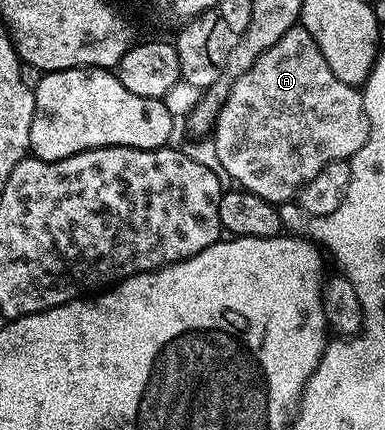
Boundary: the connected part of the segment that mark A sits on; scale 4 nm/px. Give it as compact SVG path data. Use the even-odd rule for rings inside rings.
M296 25L265 53L257 57L255 64L231 84L227 100L215 120L213 138L217 145L217 157L222 174L232 179L232 184L276 205L290 203L325 165L338 159L350 160L352 155L367 143L369 121L363 104L363 92L359 87L345 85L329 69L329 61L321 57L317 41L303 26Z

